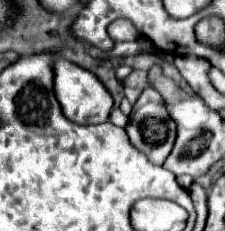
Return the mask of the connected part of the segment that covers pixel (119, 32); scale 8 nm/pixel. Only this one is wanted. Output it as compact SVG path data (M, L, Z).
M123 18L109 24L109 36L111 36L111 40L139 40L141 38L141 34L135 30L135 26Z

